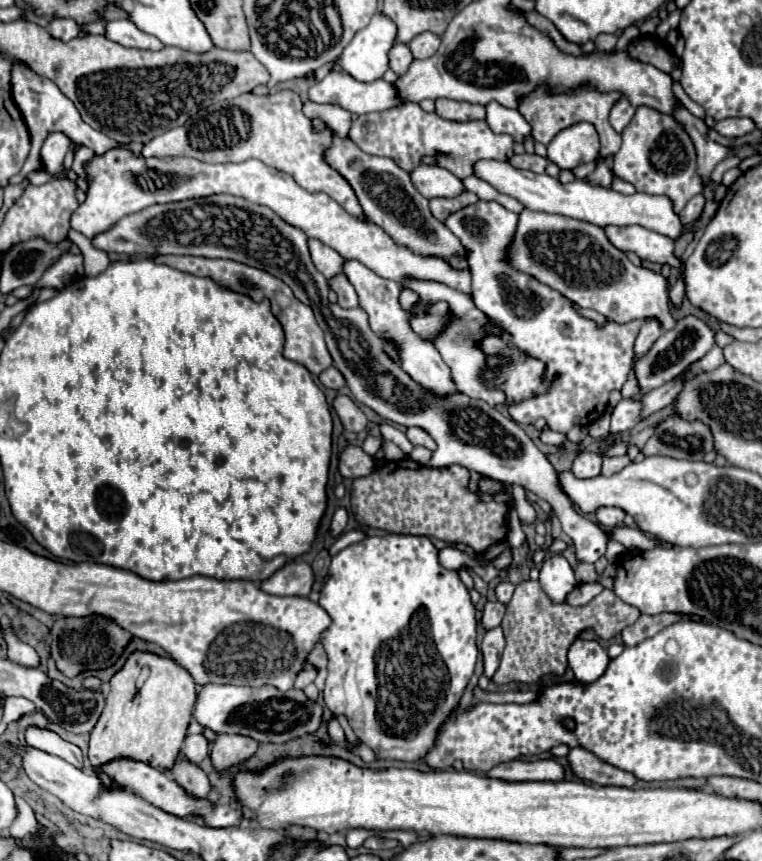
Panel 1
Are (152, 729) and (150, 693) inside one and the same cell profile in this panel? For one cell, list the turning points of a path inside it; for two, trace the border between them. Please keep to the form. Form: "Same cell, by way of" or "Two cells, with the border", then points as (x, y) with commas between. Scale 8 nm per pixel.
Same cell, by way of (153, 711)

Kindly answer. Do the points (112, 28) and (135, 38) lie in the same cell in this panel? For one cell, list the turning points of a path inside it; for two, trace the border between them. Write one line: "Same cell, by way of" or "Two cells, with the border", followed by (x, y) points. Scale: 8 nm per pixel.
Same cell, by way of (127, 29)

